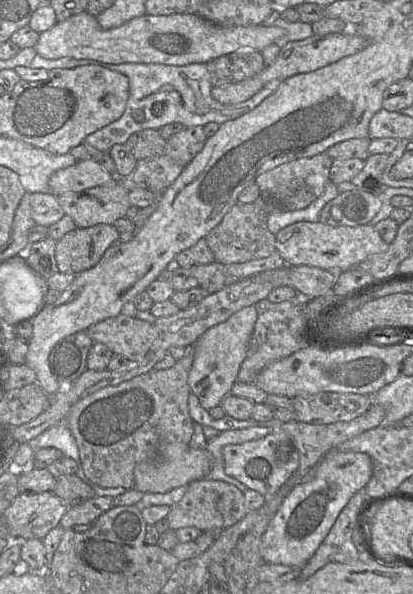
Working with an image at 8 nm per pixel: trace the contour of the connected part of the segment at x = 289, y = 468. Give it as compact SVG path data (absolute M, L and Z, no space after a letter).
M273 429L270 434L254 441L226 445L222 453L225 473L264 496L274 494L299 467L297 445L282 429Z

